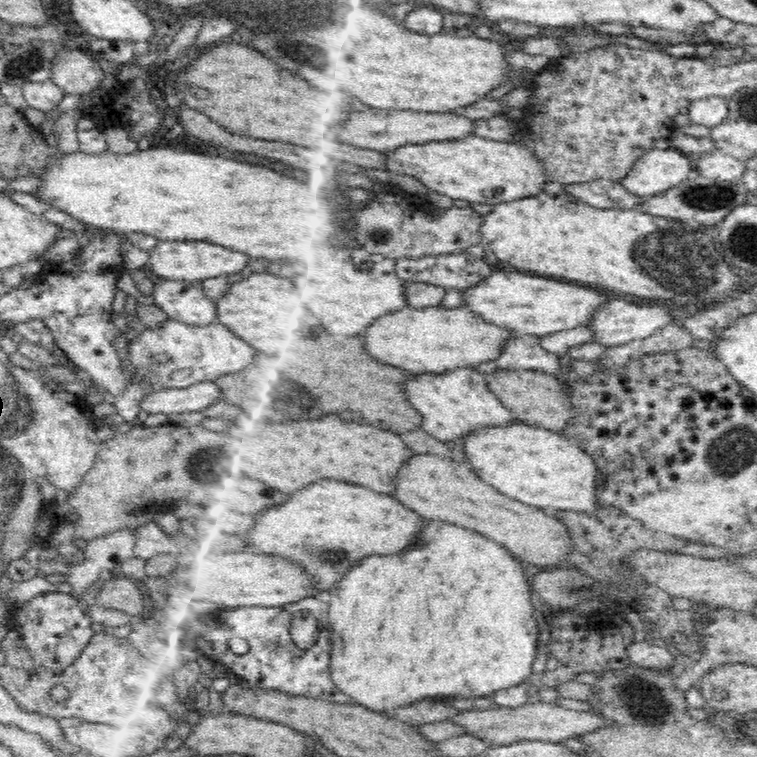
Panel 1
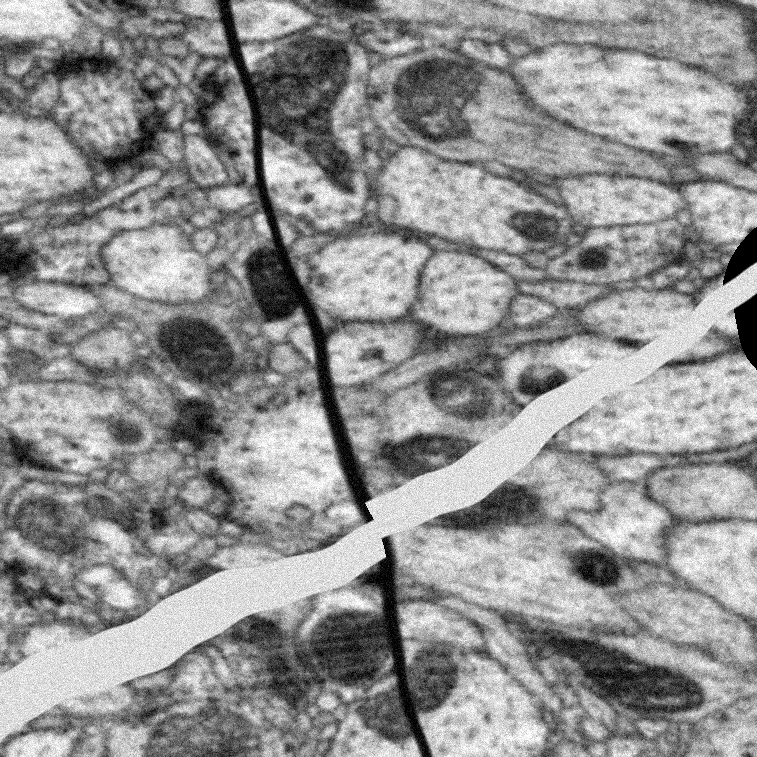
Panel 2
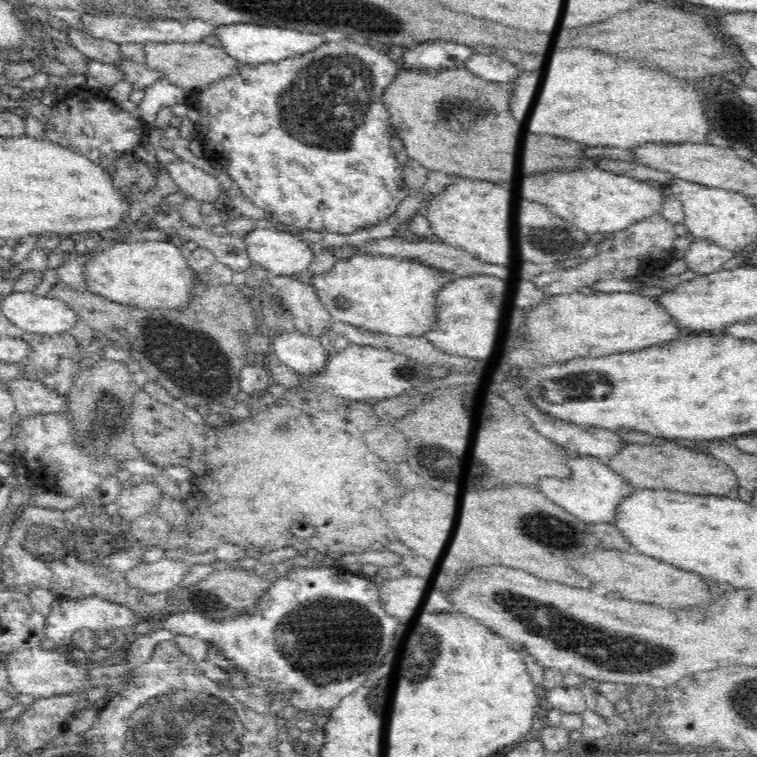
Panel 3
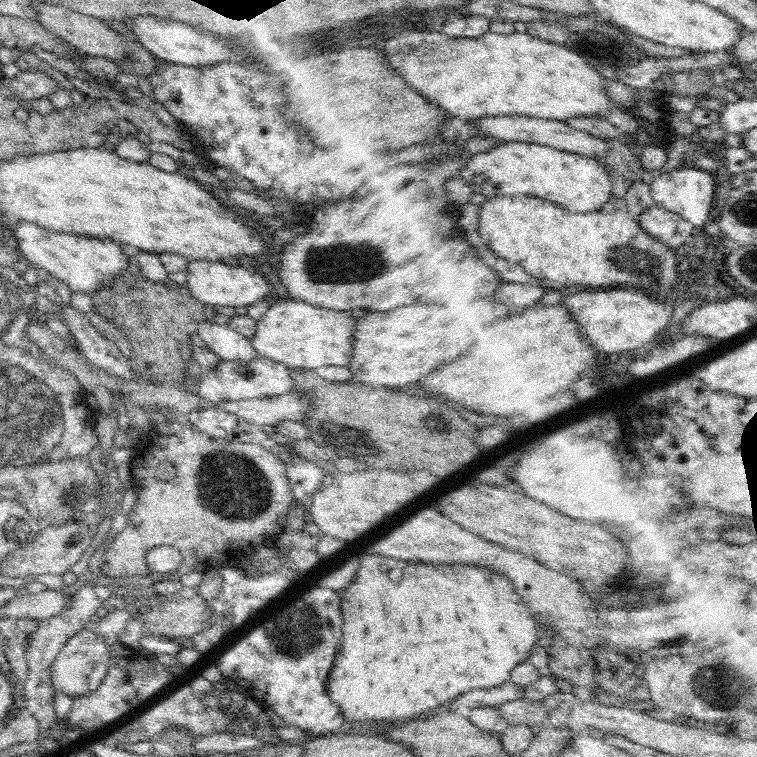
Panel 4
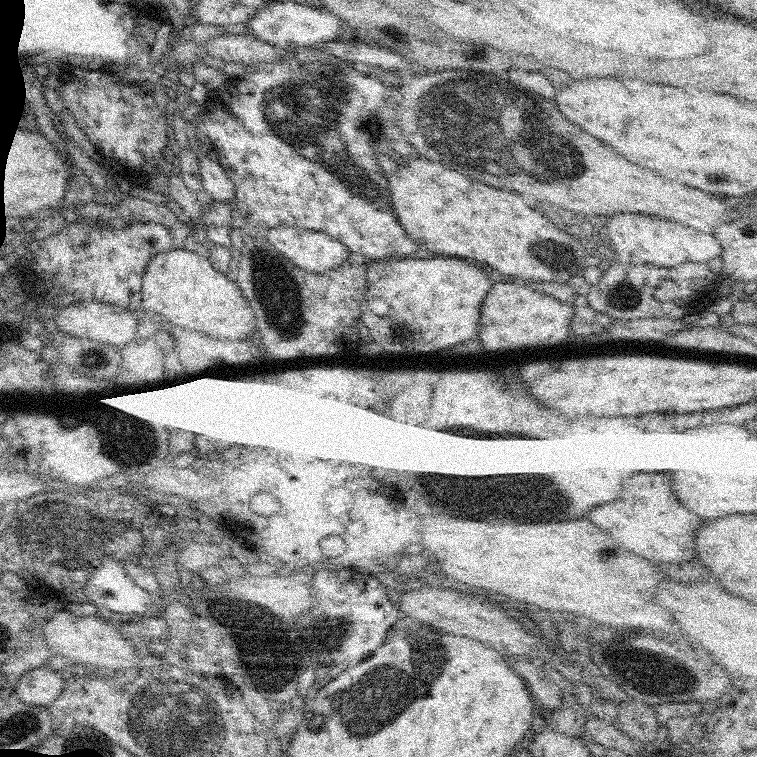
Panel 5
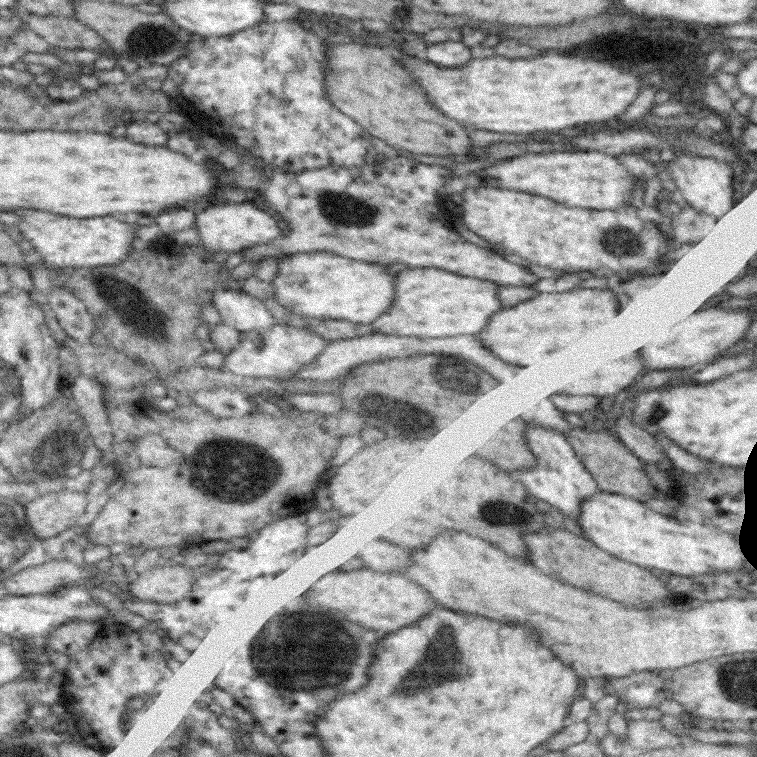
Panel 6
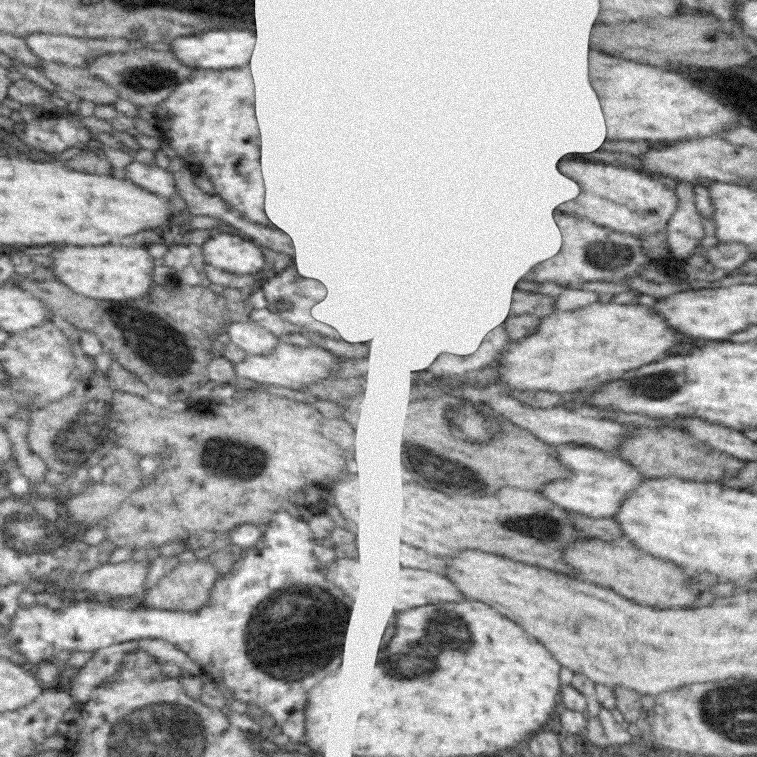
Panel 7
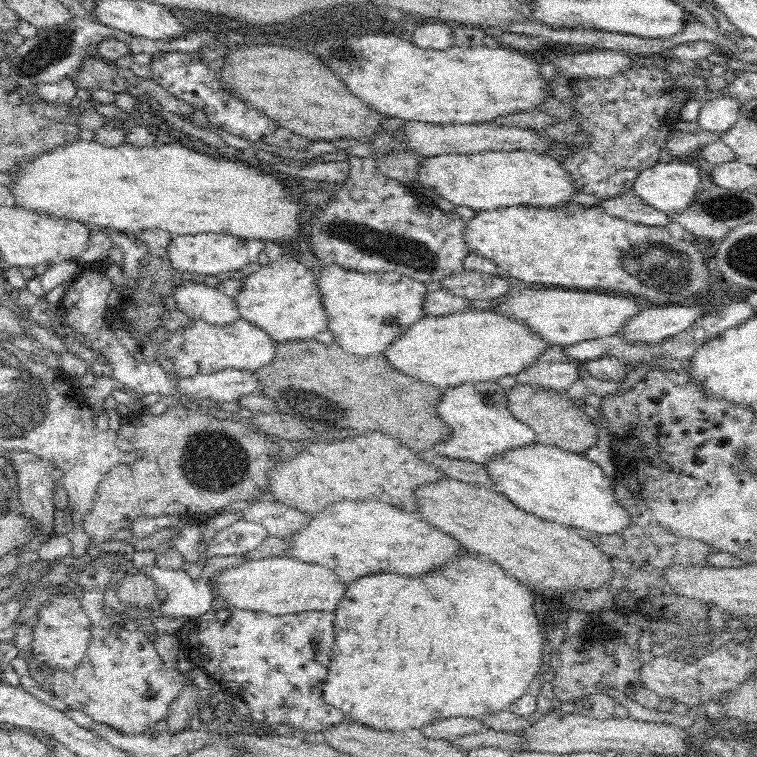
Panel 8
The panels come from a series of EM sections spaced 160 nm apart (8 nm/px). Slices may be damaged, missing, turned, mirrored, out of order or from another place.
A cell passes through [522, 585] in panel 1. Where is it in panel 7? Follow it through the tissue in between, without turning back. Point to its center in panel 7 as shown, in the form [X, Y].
[470, 678]

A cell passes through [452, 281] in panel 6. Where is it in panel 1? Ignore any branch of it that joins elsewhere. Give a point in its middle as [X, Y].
[349, 289]

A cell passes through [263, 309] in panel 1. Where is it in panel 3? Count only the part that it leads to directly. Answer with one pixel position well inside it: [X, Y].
[382, 295]

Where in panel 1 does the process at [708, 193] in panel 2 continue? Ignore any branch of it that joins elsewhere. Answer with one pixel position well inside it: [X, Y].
[659, 170]

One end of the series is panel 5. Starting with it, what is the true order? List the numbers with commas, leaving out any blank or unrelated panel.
5, 2, 3, 7, 6, 4, 8, 1

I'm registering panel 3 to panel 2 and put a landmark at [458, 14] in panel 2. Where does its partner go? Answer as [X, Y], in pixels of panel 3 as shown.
[487, 35]

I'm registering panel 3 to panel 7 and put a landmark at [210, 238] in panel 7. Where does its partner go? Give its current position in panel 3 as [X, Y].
[235, 229]

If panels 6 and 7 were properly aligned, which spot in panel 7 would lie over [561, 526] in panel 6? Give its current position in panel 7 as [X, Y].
[564, 520]

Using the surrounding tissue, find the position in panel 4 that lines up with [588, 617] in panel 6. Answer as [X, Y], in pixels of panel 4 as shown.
[553, 587]

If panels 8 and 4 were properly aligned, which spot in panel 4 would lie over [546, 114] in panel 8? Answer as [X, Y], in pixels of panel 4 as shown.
[566, 106]

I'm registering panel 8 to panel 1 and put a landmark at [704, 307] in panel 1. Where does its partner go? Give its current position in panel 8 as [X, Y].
[701, 316]

